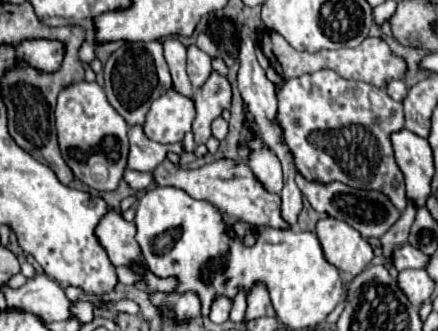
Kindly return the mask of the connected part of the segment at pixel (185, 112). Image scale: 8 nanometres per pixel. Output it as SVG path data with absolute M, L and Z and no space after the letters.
M170 87L150 105L144 133L148 139L158 143L178 143L192 129L194 117L194 101Z

